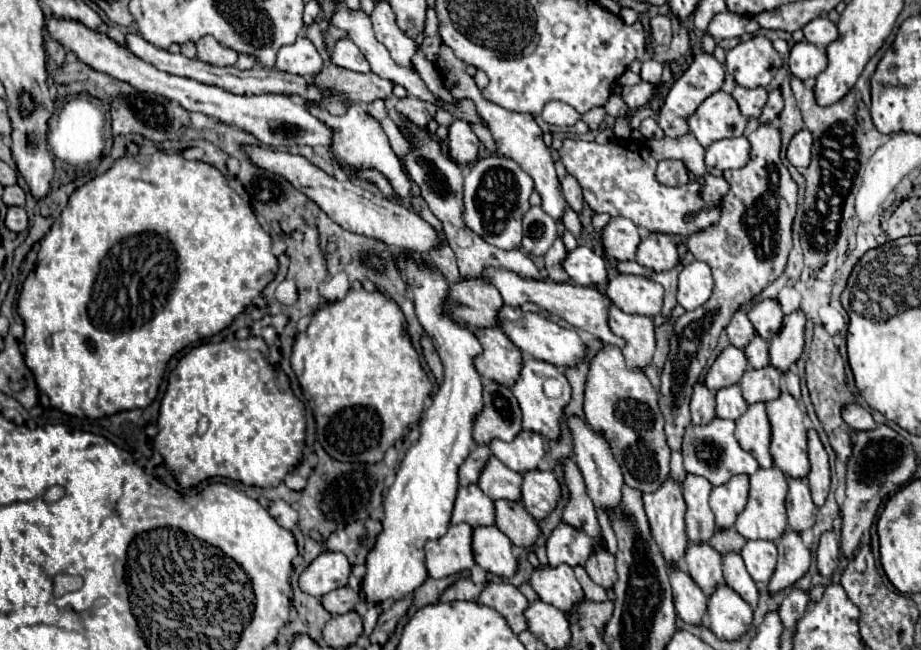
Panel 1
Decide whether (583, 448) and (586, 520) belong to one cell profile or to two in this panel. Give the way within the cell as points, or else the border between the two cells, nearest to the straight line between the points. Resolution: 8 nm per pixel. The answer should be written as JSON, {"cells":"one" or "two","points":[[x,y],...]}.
{"cells":"two","points":[[573,458],[574,462],[578,465],[578,468],[582,473],[583,481],[585,482],[588,496],[590,496],[590,498],[594,501],[595,507]]}

